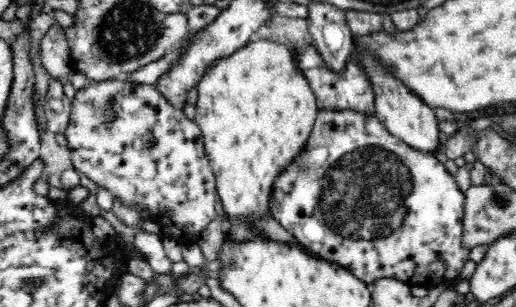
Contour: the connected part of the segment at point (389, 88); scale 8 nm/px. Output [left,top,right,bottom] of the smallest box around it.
[361,56,440,153]

